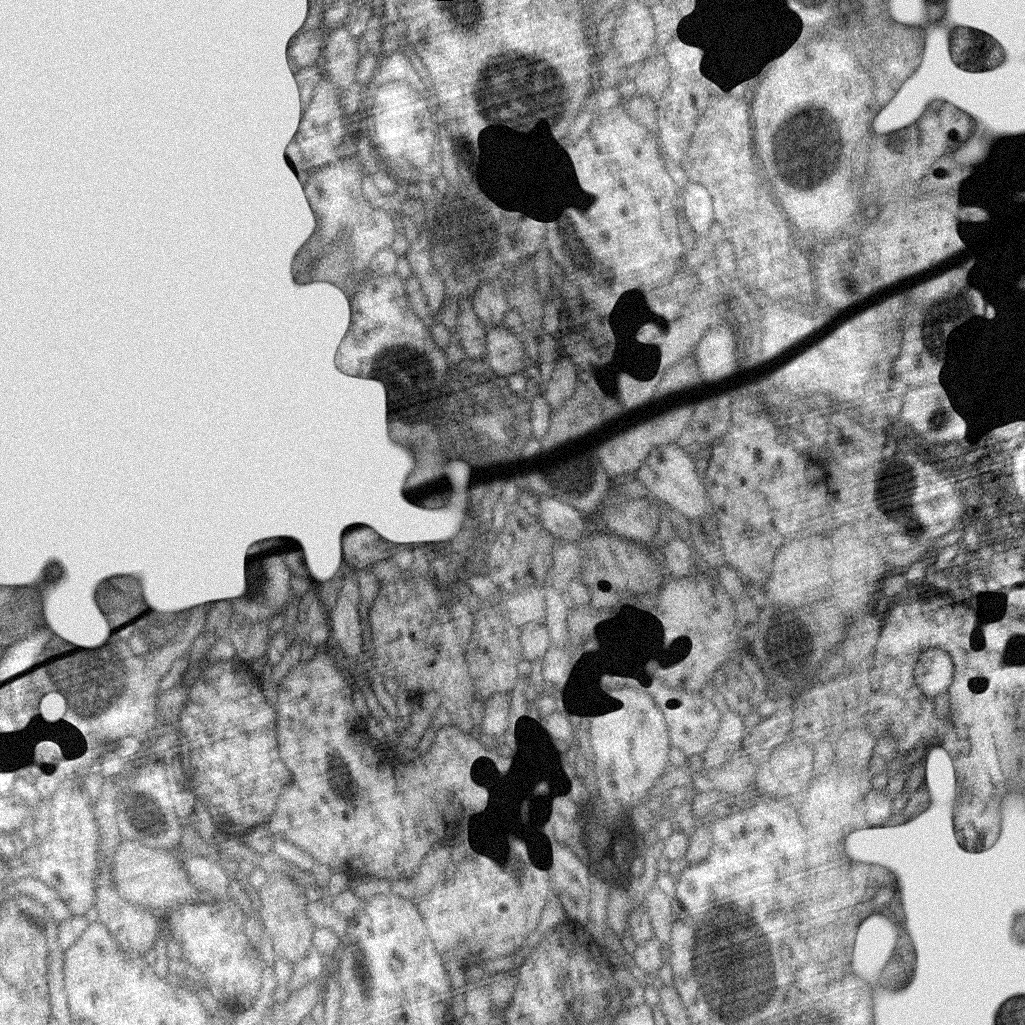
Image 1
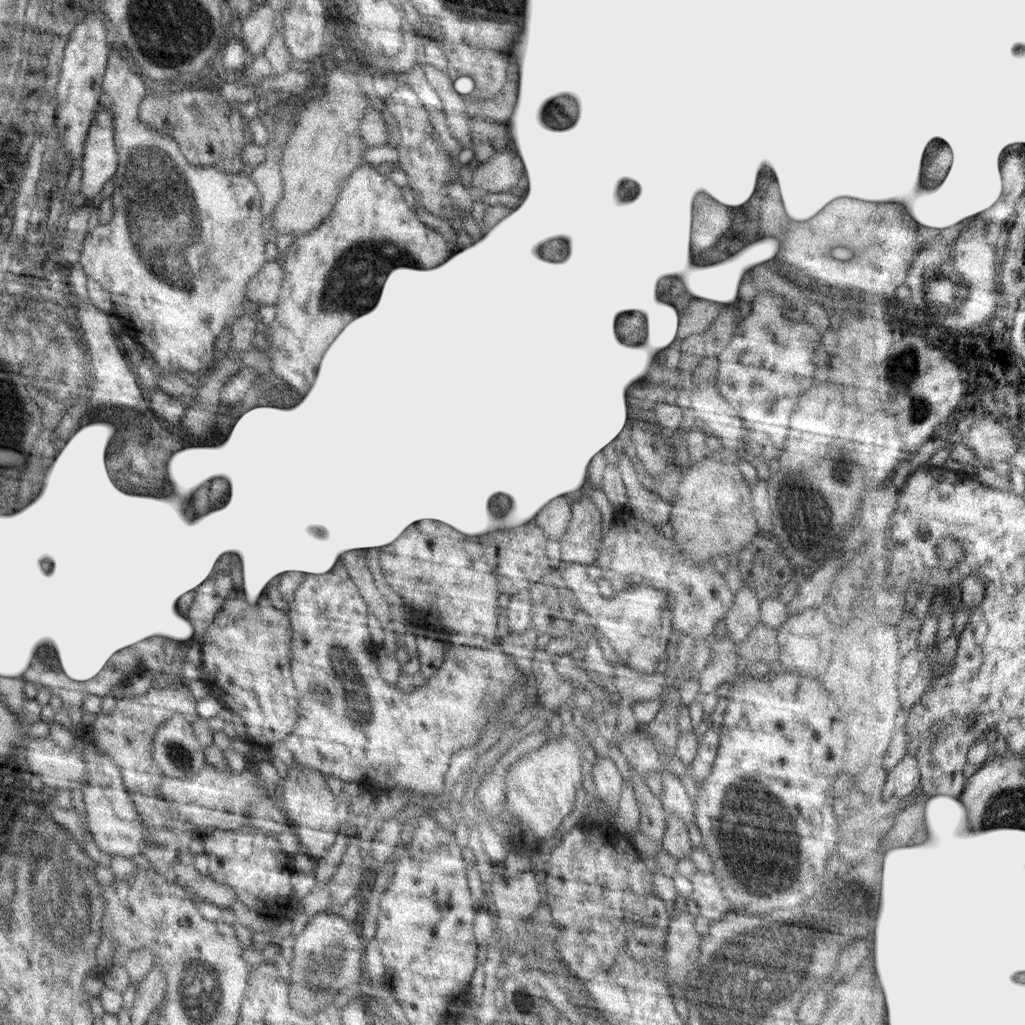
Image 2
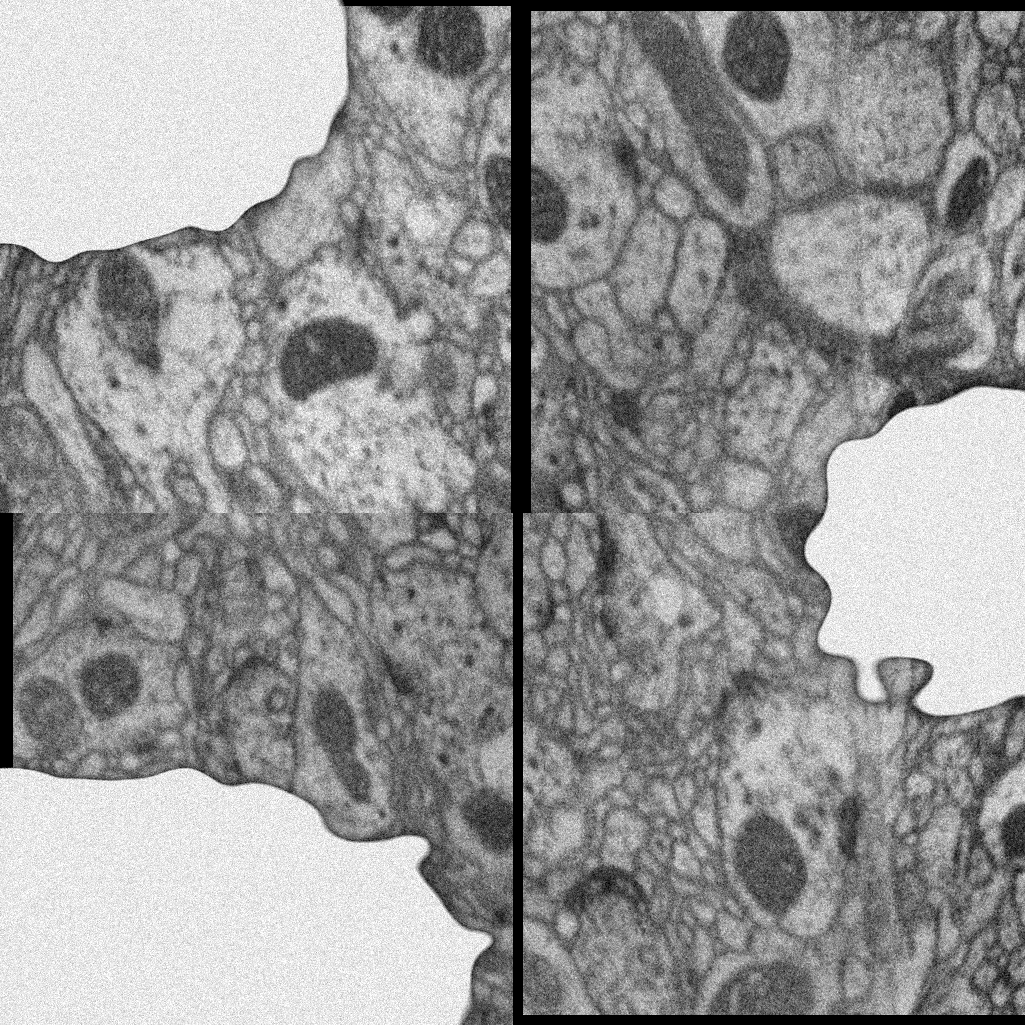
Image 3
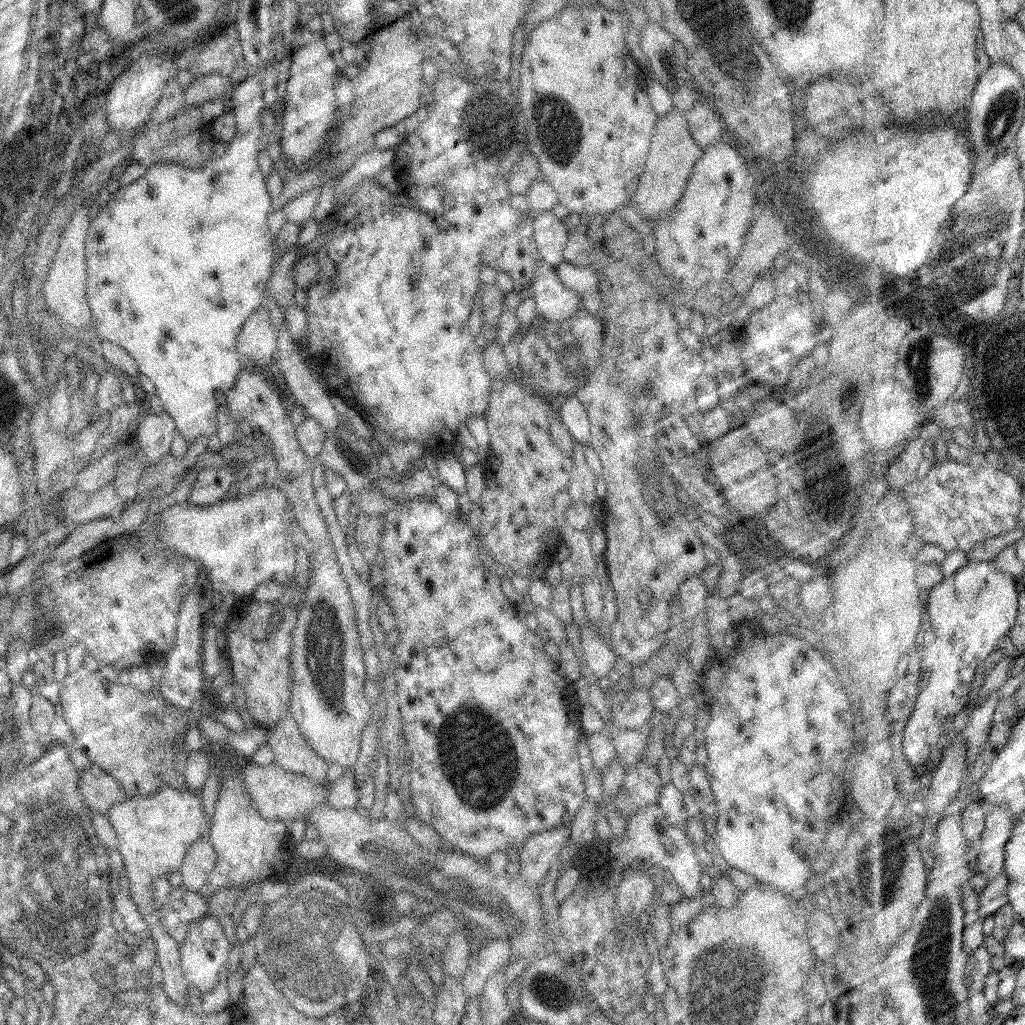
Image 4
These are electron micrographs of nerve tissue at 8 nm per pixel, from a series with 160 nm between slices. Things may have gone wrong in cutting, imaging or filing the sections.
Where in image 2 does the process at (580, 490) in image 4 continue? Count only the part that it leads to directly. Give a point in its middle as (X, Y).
(580, 544)

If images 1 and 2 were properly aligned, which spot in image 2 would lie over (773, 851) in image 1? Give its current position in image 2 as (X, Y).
(796, 739)

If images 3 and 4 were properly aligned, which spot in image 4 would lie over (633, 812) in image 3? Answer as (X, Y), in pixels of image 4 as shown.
(624, 770)

